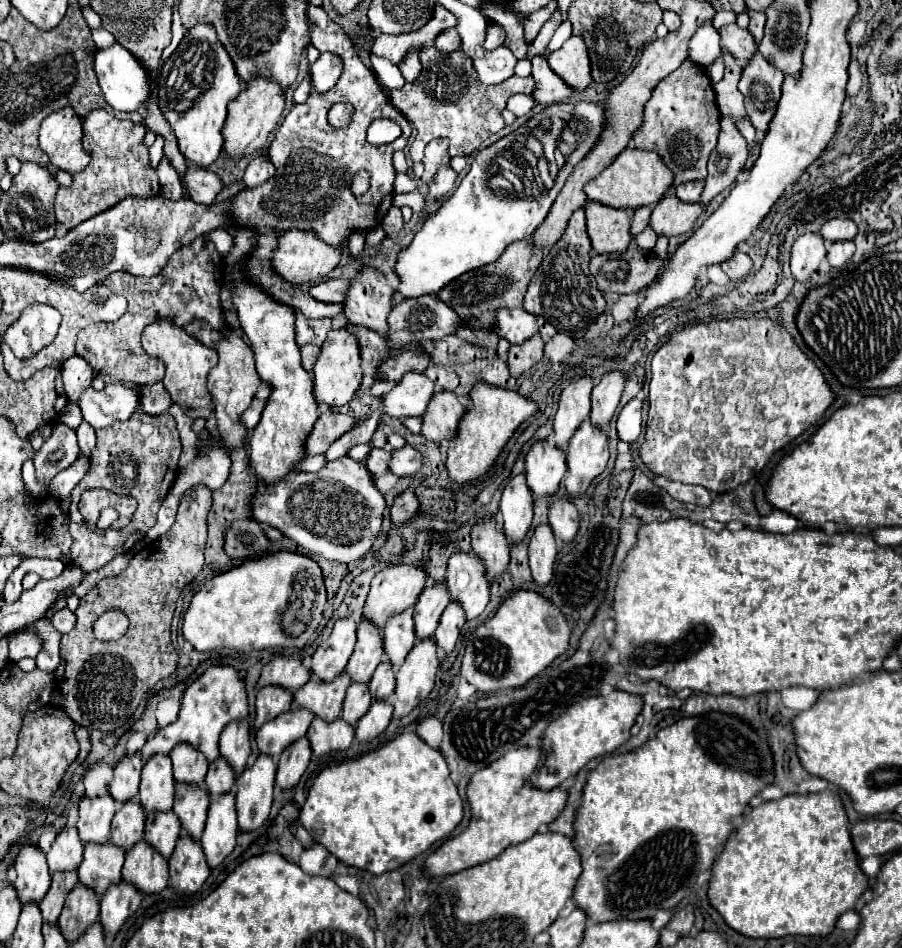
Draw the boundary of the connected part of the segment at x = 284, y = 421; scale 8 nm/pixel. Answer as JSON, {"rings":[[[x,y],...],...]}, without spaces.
{"rings":[[[235,284],[235,310],[239,312],[239,322],[245,336],[255,352],[257,372],[263,382],[271,386],[271,394],[263,408],[261,420],[251,436],[251,460],[255,464],[255,476],[263,484],[273,484],[287,476],[293,462],[305,456],[303,444],[311,426],[319,418],[317,402],[313,398],[313,380],[309,372],[301,366],[299,346],[295,342],[295,310],[287,304],[263,296],[255,284]]]}

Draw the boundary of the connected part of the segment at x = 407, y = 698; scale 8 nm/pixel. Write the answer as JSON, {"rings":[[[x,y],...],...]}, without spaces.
{"rings":[[[417,640],[413,650],[407,654],[403,666],[397,670],[397,688],[395,688],[395,714],[397,718],[409,714],[421,700],[429,696],[435,684],[437,672],[437,648],[431,640]]]}

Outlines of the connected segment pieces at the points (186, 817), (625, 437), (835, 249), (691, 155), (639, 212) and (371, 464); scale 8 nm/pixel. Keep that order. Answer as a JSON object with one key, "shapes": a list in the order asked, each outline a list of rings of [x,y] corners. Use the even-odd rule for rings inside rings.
{"shapes":[[[[175,784],[173,812],[179,816],[183,828],[197,840],[205,828],[209,808],[207,788],[191,788],[189,784]]],[[[633,398],[629,400],[623,408],[621,414],[617,416],[617,434],[623,442],[633,442],[641,434],[641,400]]],[[[839,240],[827,248],[827,260],[831,266],[841,268],[855,252],[855,242],[853,240]]],[[[687,58],[653,90],[653,96],[645,106],[643,124],[635,130],[633,142],[639,150],[657,152],[663,158],[667,168],[673,172],[671,188],[677,188],[689,180],[705,180],[707,158],[717,144],[719,116],[715,92],[707,72],[703,66]]],[[[643,206],[643,208],[637,208],[635,210],[635,218],[633,218],[633,224],[631,224],[631,234],[639,234],[647,224],[649,224],[649,206]]],[[[371,448],[371,452],[367,454],[367,470],[369,472],[375,472],[375,474],[383,474],[387,472],[387,462],[391,458],[391,452],[389,450],[383,450],[383,448]]]]}

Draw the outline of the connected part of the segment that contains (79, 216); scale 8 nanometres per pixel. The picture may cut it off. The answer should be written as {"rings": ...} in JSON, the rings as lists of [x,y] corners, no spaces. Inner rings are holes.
{"rings":[[[105,110],[89,112],[83,118],[83,146],[87,152],[91,152],[91,164],[83,172],[73,174],[73,184],[69,188],[57,190],[57,196],[55,196],[57,222],[65,224],[71,230],[77,224],[89,220],[91,216],[115,206],[119,200],[123,200],[129,194],[141,196],[141,198],[153,196],[155,194],[153,186],[159,186],[159,180],[157,180],[157,172],[149,166],[149,154],[147,154],[147,148],[143,146],[143,136],[145,136],[143,124],[135,124],[129,120],[117,120],[113,114],[109,114]]]}

